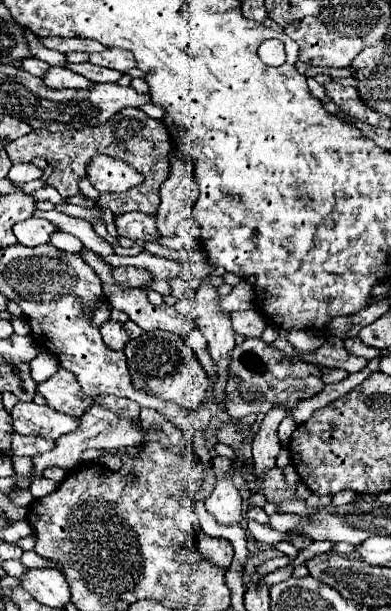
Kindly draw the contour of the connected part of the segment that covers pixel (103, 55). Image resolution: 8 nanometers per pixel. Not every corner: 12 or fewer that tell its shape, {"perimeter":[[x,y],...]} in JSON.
{"perimeter":[[121,48],[91,54],[97,66],[127,72],[137,66],[133,54]]}

